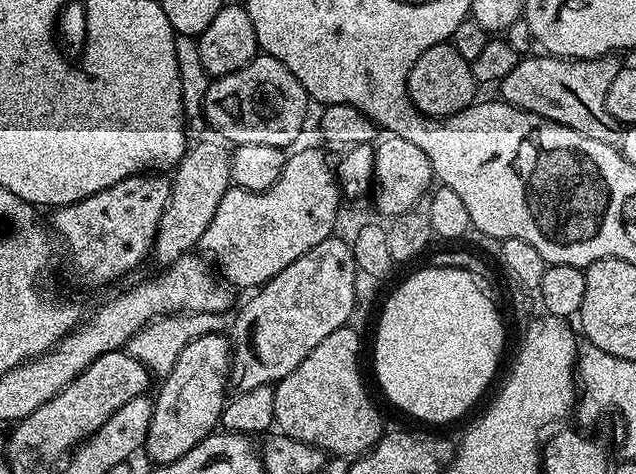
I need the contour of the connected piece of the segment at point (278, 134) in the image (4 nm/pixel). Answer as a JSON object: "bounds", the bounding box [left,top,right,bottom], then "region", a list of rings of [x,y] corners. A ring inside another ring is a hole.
{"bounds":[205,53,309,149],"region":[[[258,53],[243,69],[210,82],[205,98],[205,121],[222,135],[222,140],[230,139],[225,140],[230,144],[275,145],[289,149],[305,127],[305,110],[309,106],[309,95],[303,85],[299,85],[295,73],[275,57]]]}

